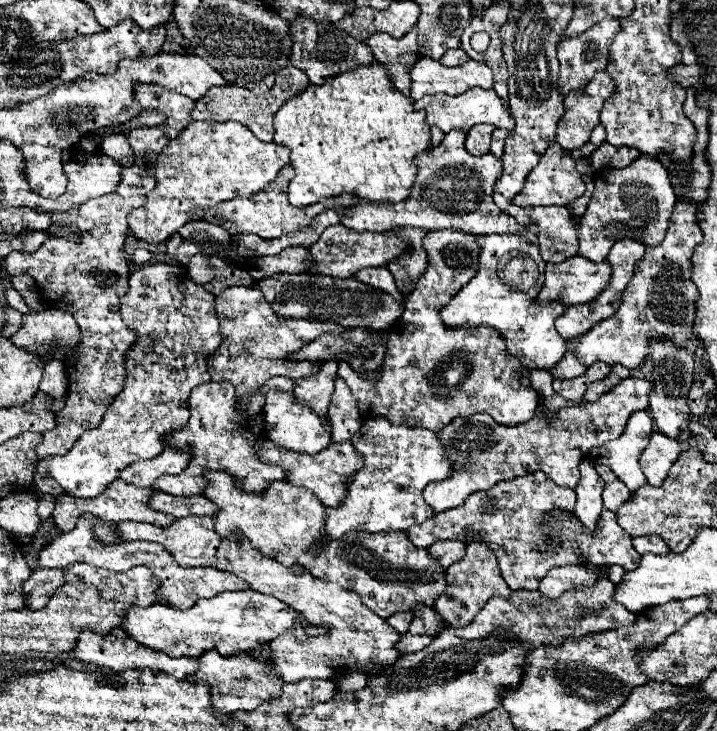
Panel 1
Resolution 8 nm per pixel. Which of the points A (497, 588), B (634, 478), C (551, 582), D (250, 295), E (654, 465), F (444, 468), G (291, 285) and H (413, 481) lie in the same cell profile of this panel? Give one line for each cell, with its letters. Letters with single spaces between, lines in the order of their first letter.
A
B
C
D
E
F H
G

